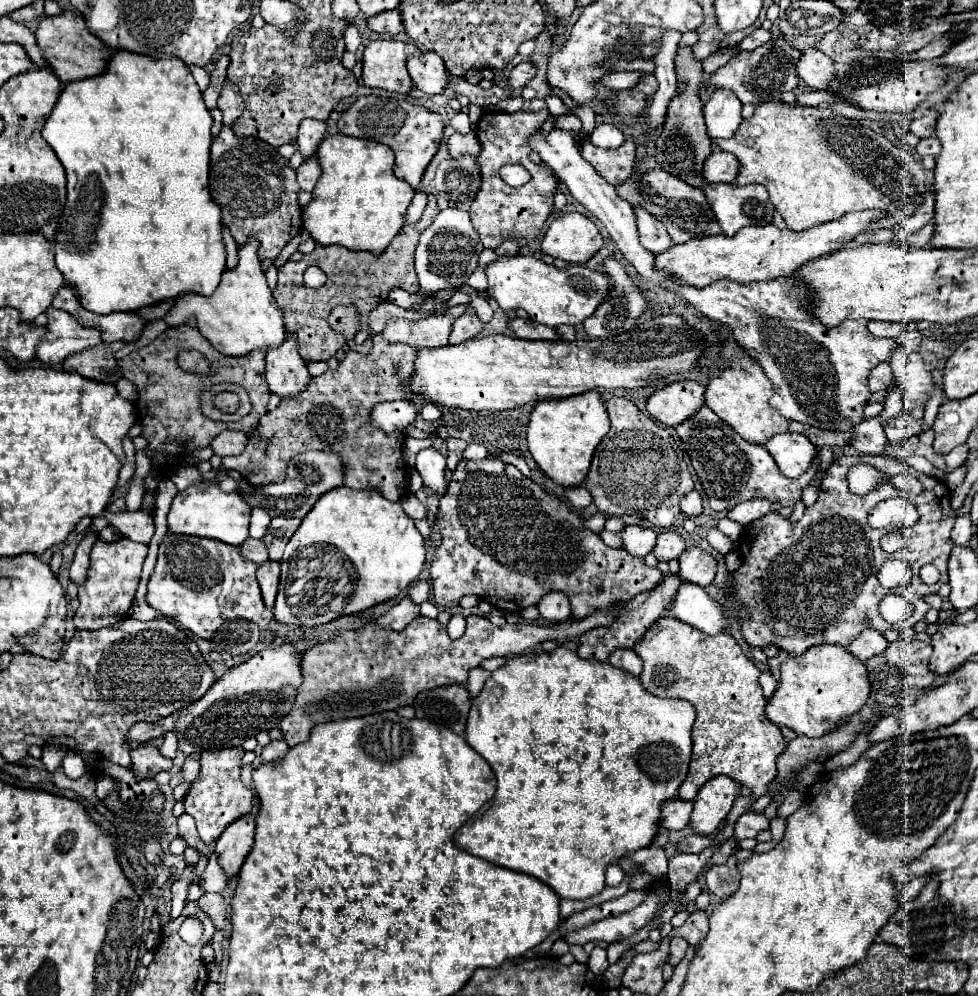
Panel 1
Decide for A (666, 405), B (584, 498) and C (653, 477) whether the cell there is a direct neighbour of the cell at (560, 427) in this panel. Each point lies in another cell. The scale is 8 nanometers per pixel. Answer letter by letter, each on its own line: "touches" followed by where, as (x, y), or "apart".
A: apart
B: touches (574, 487)
C: touches (600, 441)

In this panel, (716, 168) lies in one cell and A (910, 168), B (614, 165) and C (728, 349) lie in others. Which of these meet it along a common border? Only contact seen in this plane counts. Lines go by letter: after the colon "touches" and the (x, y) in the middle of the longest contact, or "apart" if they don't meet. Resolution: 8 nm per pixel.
A: touches (733, 155)
B: apart
C: apart

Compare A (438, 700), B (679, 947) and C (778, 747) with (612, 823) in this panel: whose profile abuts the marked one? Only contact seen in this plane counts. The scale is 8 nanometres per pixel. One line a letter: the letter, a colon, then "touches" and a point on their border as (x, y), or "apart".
A: touches (467, 717)
B: apart
C: touches (675, 698)

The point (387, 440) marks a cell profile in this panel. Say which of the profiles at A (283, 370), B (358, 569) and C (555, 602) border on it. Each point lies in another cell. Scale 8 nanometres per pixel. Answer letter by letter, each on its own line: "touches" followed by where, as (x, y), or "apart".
A: touches (300, 393)
B: touches (371, 490)
C: apart

